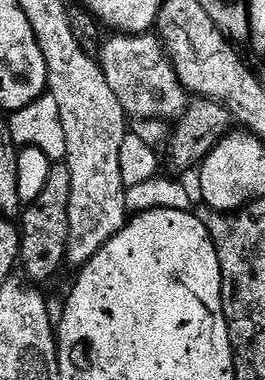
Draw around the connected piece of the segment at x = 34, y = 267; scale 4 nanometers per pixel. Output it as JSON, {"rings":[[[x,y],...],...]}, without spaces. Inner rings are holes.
{"rings":[[[54,164],[51,175],[47,175],[47,184],[43,187],[39,199],[31,203],[19,218],[21,234],[21,255],[19,258],[24,276],[33,283],[49,280],[62,266],[65,260],[65,248],[69,238],[69,208],[71,207],[71,171],[68,164]]]}

